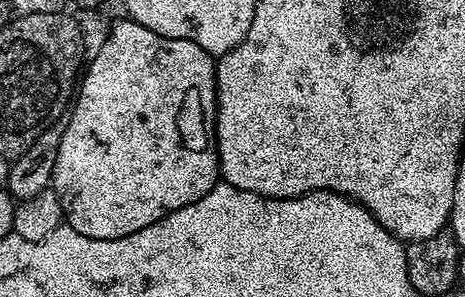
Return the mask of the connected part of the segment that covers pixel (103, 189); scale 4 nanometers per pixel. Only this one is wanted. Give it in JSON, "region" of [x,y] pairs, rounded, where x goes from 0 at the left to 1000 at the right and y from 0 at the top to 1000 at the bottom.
{"region":[[[286,61],[254,67],[237,94],[228,138],[211,162],[202,192],[191,192],[181,239],[172,256],[172,279],[163,296],[163,320],[155,337],[155,360],[146,377],[144,438],[129,475],[127,519],[120,522],[112,643],[129,667],[129,694],[140,751],[155,774],[181,788],[189,801],[215,801],[239,808],[241,801],[267,801],[275,788],[292,788],[292,774],[310,774],[310,761],[327,761],[351,741],[361,721],[439,667],[447,640],[456,640],[473,606],[469,562],[469,475],[460,465],[460,387],[469,367],[469,320],[465,316],[465,276],[460,236],[462,192],[447,185],[422,141],[389,135],[387,128],[353,128],[318,88],[301,88]]]}

